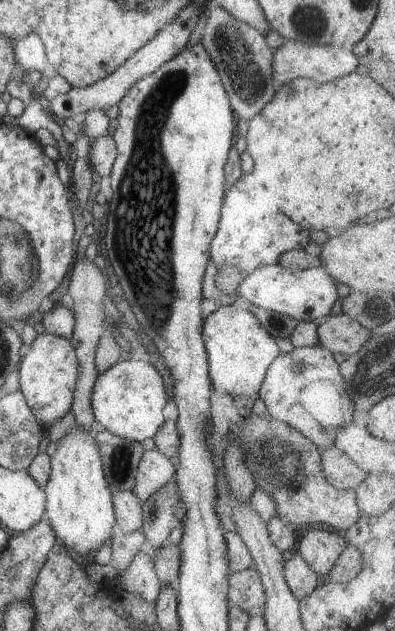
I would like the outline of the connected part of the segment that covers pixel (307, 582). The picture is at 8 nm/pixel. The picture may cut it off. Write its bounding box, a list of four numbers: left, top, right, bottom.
[284,553,318,601]

